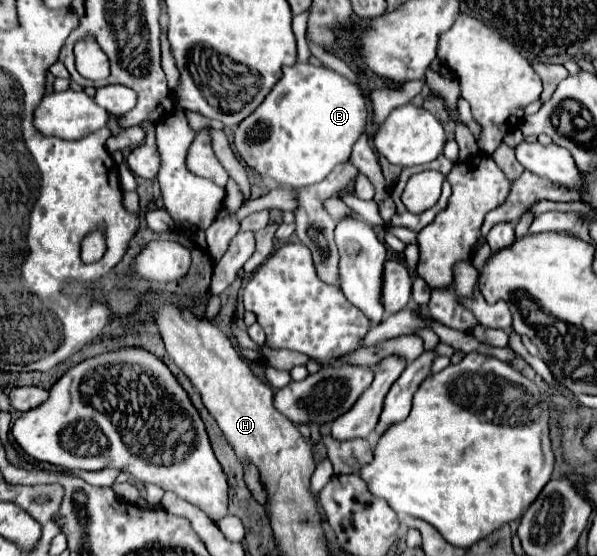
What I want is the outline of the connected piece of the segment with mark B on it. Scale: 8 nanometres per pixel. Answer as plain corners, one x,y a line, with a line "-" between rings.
297,61
295,65
285,65
283,67
283,77
275,83
275,89
271,89
271,93
265,97
265,101
255,109
255,113
251,113
247,119
241,121
241,125
237,127
235,131
235,147
239,151
239,155
243,157
243,161
253,167
265,181
277,181
279,185
285,185
285,187
291,187
291,189
297,189
297,187
305,187
305,185
313,185
313,183
319,183
323,181
337,163
343,163
349,159
351,155
351,147
355,145
355,141
359,139
359,135
365,131
365,125
367,125
367,119
369,119
369,111
367,111
367,99
361,91
361,87
357,83
351,83
349,79
345,79
343,75
335,73
333,69
327,69
325,65
311,65
311,63
301,63

